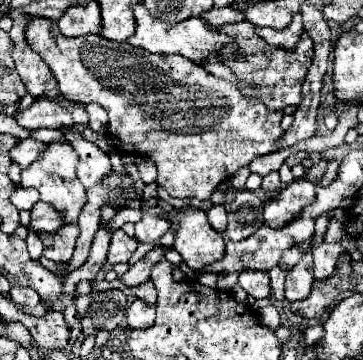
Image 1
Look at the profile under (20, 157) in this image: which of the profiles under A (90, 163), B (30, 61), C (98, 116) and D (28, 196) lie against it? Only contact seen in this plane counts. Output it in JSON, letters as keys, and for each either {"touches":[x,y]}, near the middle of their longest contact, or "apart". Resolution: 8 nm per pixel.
{"A":"apart","B":"apart","C":"apart","D":"apart"}

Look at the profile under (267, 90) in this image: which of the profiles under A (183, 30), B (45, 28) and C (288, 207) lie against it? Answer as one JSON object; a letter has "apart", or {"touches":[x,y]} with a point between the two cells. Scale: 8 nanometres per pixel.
{"A":{"touches":[227,35]},"B":{"touches":[259,99]},"C":"apart"}

